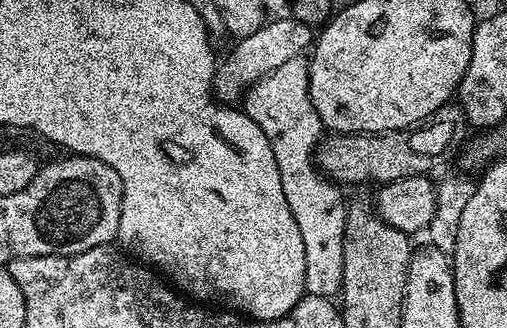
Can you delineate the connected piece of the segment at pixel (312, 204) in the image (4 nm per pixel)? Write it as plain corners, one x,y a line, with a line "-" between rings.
306,55
294,56
289,62
285,62
285,66
277,66
275,72
270,72
268,76
261,77
255,84
247,89
241,100
242,111
247,113
249,118
253,118
253,122
257,122
257,126
261,126
261,131
265,134
265,138
269,138
269,146
273,146
273,158
277,158
277,170
281,174
281,190
285,190
285,202
289,202
289,210
293,210
293,218
297,218
297,230
301,230
301,242
305,242
305,292
308,296
326,296
335,298
343,291
343,275
345,274
345,246
343,239
345,238
345,218
347,217
348,201
343,200
344,189
340,187
336,181
328,178
321,171
317,163
317,149
324,139
325,129
321,118
317,114
317,110
311,101
309,94
309,74
311,66

